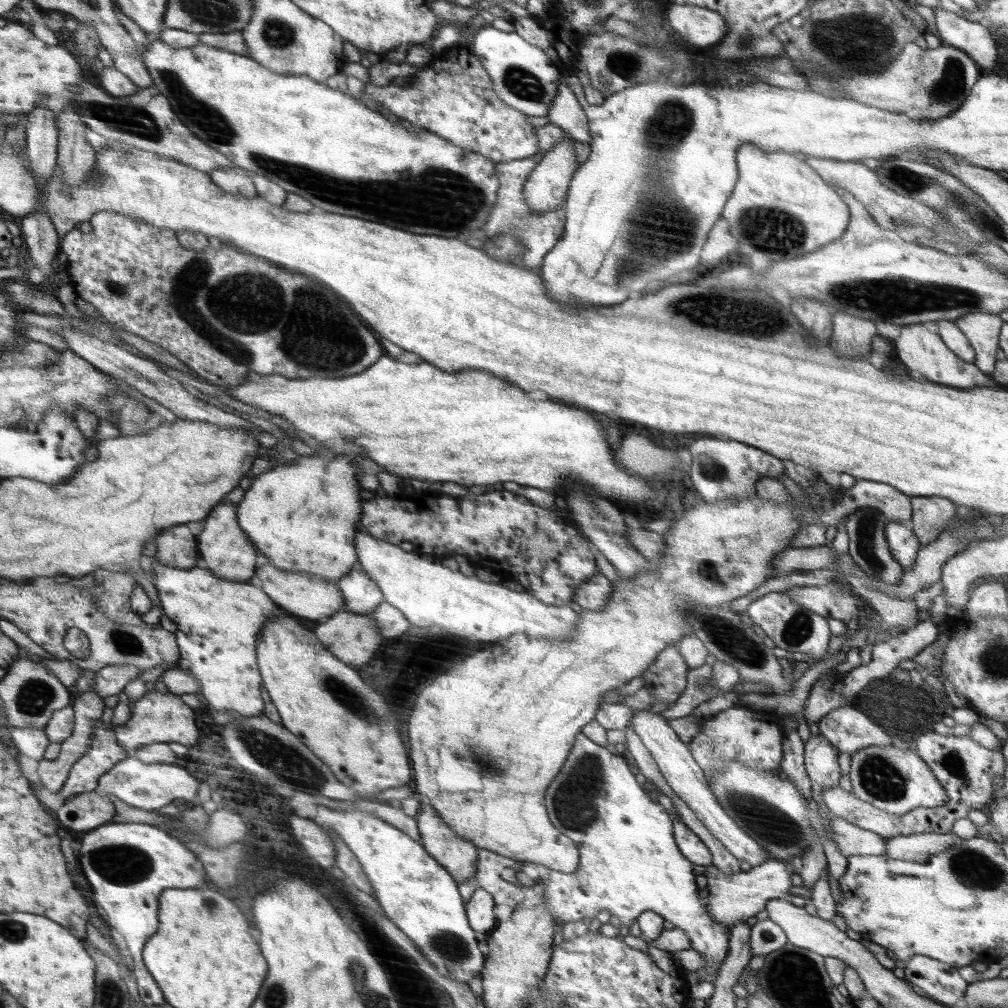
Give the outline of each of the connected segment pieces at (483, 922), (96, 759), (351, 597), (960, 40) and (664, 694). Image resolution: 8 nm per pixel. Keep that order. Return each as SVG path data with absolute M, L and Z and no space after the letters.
M477 888L472 894L470 901L466 903L470 926L479 933L489 933L497 924L494 917L493 896L483 888Z
M100 719L97 728L95 728L91 751L80 762L77 762L77 765L72 769L67 785L60 792L64 803L73 796L98 791L100 779L112 771L118 763L128 759L130 757L129 754L130 752L122 748L117 731L115 730L115 725L113 724L112 729L108 729L102 719Z
M358 568L338 580L341 592L344 593L348 612L356 614L371 613L383 600L378 585Z
M941 6L931 10L936 31L945 44L960 48L974 58L985 74L992 72L996 58L1002 51L1001 44L993 33L980 23L970 22Z
M672 644L657 656L641 677L644 687L657 702L674 703L686 690L689 669L677 644Z

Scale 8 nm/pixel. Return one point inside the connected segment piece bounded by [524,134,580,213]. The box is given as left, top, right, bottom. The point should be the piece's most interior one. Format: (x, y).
(547, 189)

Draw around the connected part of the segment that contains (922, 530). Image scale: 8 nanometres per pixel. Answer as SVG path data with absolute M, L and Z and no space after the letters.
M912 497L913 532L922 545L927 545L946 529L956 512L950 500L944 497Z

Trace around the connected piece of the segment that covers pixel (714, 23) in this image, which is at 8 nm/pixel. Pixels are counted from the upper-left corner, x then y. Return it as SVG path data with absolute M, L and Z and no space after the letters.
M672 4L668 10L668 22L691 48L720 44L730 32L729 20L722 14L692 4Z

